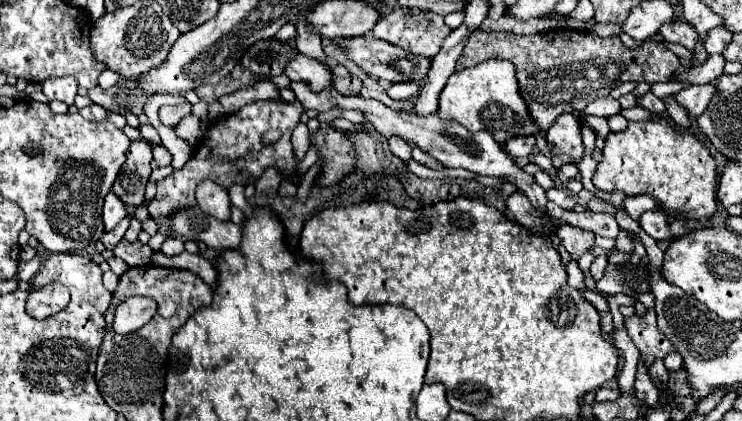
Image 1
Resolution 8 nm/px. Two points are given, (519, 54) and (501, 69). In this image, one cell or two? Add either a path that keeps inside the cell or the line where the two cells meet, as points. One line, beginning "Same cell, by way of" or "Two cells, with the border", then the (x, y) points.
Two cells, with the border (462, 70), (473, 68), (478, 64), (486, 62), (486, 60), (509, 60), (516, 67), (521, 97), (525, 101)

